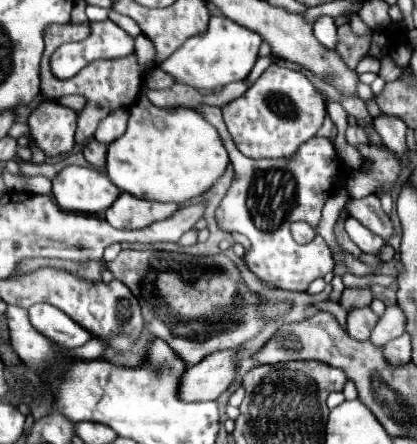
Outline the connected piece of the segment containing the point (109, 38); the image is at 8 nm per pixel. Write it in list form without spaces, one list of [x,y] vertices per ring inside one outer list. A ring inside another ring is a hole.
[[[91,22],[91,34],[73,44],[63,44],[51,58],[51,70],[57,78],[71,78],[95,60],[133,54],[133,38],[115,22]]]

